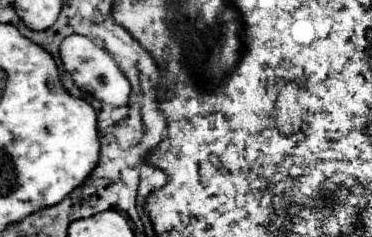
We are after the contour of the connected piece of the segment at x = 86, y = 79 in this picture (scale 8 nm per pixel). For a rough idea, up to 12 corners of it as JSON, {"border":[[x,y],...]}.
{"border":[[66,36],[60,60],[82,92],[128,104],[130,82],[90,38]]}

